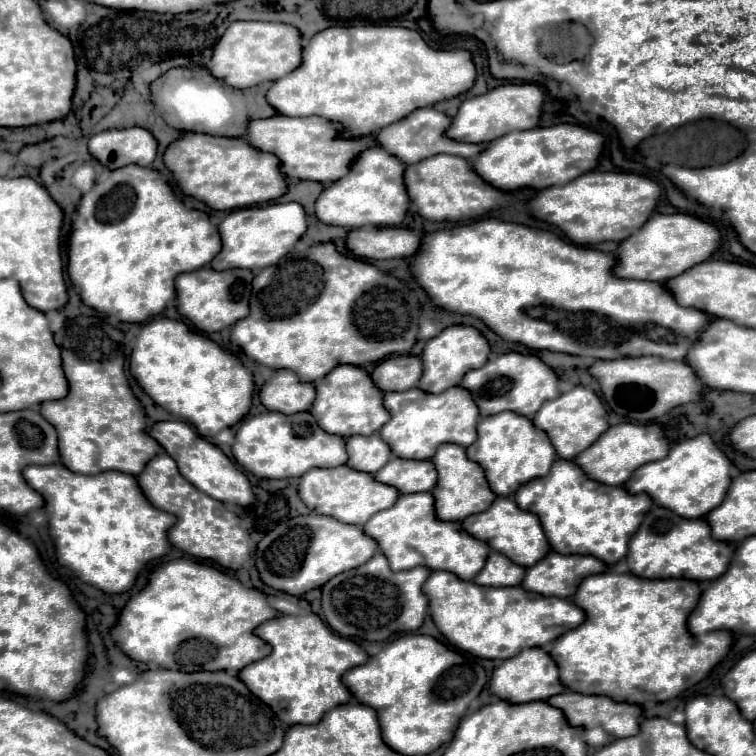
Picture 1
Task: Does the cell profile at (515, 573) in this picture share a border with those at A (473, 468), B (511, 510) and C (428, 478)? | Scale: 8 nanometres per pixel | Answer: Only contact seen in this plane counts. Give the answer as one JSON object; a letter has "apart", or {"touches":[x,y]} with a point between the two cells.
{"A":"apart","B":{"touches":[509,558]},"C":"apart"}

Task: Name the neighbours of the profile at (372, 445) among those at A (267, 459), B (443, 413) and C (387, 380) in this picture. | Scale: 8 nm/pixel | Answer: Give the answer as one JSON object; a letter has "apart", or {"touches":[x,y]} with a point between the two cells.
{"A":{"touches":[346,451]},"B":{"touches":[386,442]},"C":"apart"}

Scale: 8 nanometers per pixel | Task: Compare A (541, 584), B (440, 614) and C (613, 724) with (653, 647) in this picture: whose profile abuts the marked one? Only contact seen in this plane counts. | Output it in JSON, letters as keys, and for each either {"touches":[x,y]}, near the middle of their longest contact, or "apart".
{"A":{"touches":[588,576]},"B":{"touches":[571,628]},"C":{"touches":[607,697]}}

